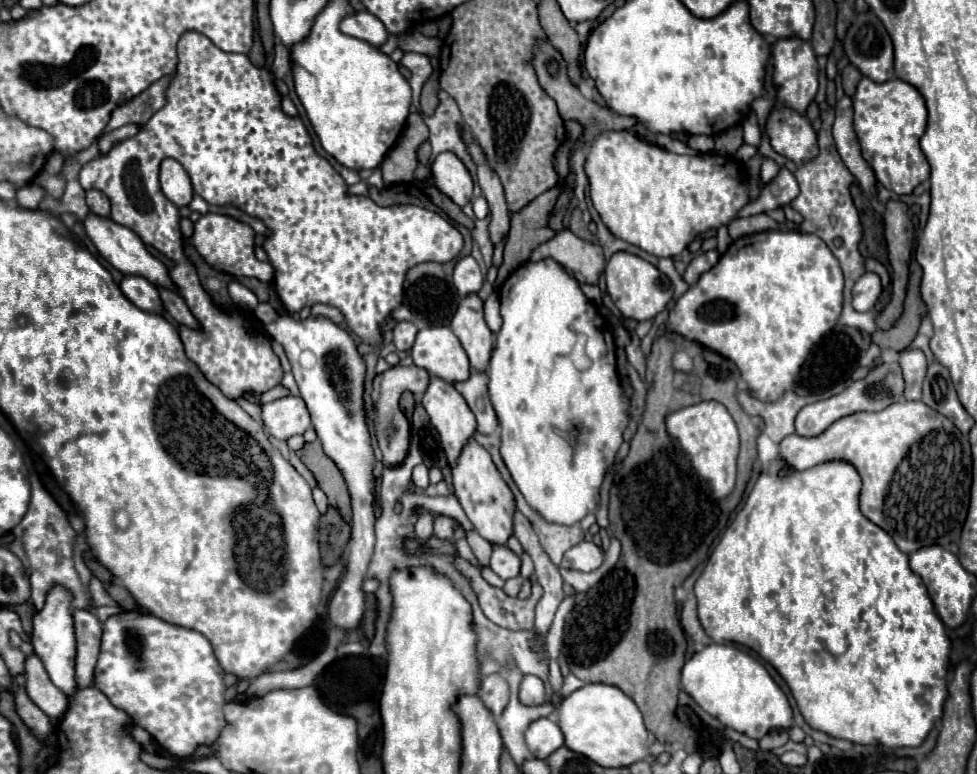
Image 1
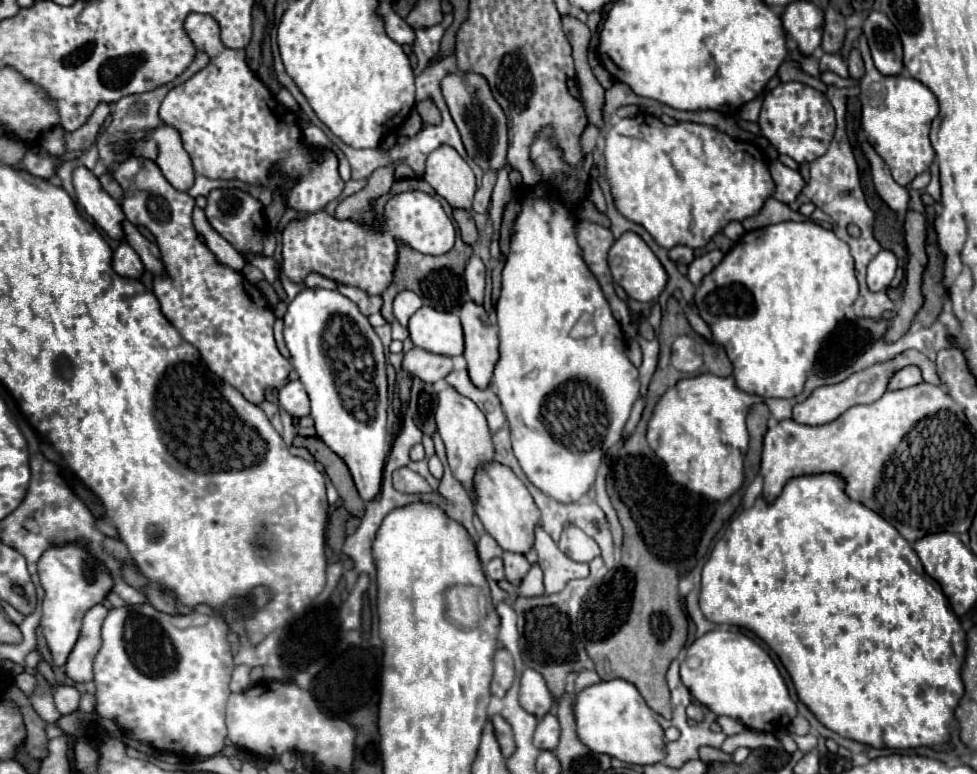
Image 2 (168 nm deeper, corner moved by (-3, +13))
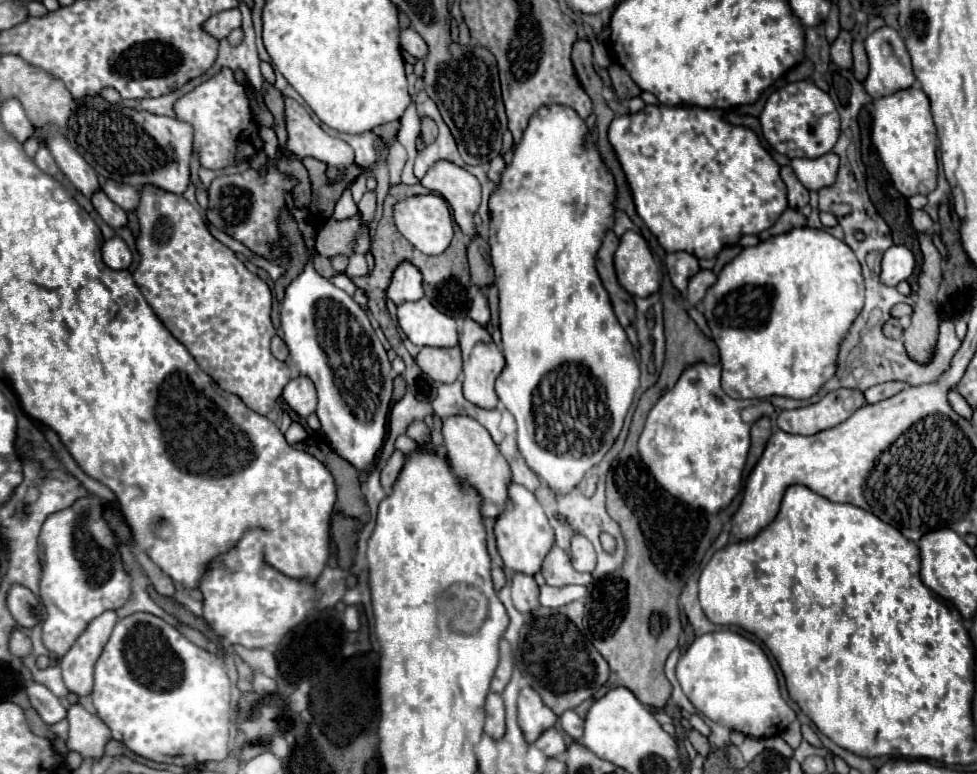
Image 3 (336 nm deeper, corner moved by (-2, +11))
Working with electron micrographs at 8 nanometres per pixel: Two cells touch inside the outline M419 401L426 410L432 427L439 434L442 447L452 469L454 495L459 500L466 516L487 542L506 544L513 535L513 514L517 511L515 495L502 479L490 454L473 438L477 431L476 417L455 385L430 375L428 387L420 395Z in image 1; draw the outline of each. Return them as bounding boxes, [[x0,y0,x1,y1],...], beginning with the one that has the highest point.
[[419,375,477,466],[451,437,517,545]]

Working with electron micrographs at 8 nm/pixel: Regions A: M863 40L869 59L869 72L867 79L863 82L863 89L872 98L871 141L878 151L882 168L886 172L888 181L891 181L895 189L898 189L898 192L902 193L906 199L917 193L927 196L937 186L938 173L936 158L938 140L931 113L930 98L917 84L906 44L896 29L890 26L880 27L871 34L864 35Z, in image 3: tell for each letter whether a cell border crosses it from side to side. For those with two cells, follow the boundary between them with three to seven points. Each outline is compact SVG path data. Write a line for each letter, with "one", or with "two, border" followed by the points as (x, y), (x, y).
A: two, border (916, 84), (914, 83), (905, 88), (895, 90), (890, 94), (872, 99)

